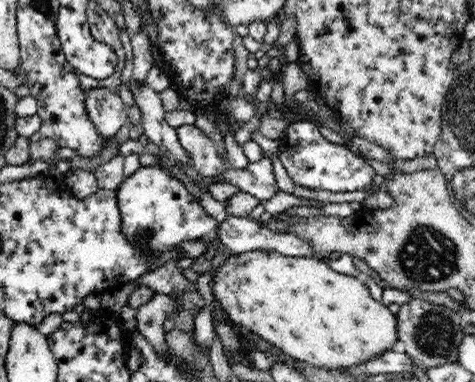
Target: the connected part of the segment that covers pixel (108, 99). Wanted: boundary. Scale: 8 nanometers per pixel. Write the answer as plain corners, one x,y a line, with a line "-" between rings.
105,87
87,91
85,108
98,133
105,138
113,138
128,121
128,107
118,92

